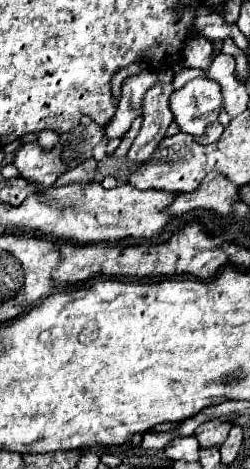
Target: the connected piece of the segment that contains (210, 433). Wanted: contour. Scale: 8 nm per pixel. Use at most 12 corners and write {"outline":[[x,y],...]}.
{"outline":[[211,420],[195,430],[201,448],[221,446],[231,422]]}

